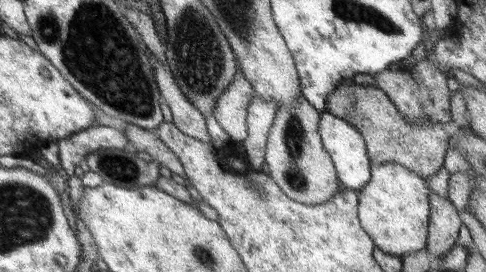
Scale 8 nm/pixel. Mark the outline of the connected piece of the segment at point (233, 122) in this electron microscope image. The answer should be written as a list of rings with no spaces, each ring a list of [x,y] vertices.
[[[236,72],[234,79],[228,86],[226,90],[216,99],[215,105],[213,106],[211,115],[214,117],[214,120],[220,124],[222,130],[228,134],[229,138],[229,145],[224,149],[226,152],[229,152],[230,158],[236,157],[241,159],[245,162],[245,166],[242,170],[236,170],[230,168],[228,166],[228,162],[226,162],[226,158],[221,157],[221,167],[225,171],[230,171],[239,176],[247,176],[251,171],[260,171],[260,170],[252,170],[249,164],[246,163],[246,160],[243,156],[243,146],[242,142],[245,141],[247,137],[247,124],[246,124],[246,115],[247,115],[247,108],[250,104],[250,101],[253,99],[253,95],[255,92],[252,90],[250,83],[244,79],[244,75],[240,72]]]

